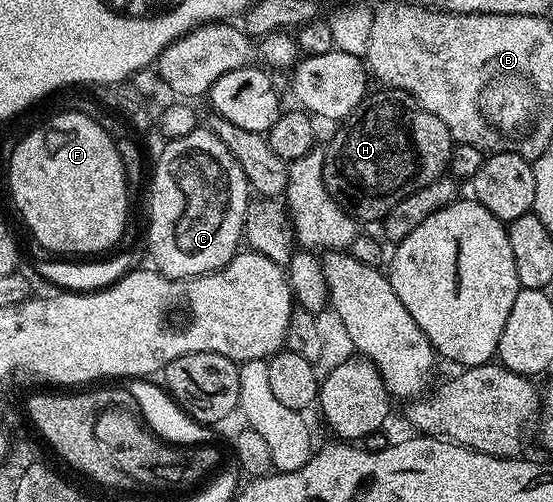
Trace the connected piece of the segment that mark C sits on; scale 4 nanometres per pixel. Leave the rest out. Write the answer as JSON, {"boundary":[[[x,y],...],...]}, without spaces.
{"boundary":[[[206,128],[193,130],[188,136],[171,138],[165,145],[166,147],[158,154],[158,163],[154,166],[154,175],[151,178],[149,175],[148,178],[148,186],[150,182],[150,223],[146,226],[146,242],[150,245],[150,254],[148,250],[149,261],[150,258],[154,261],[151,262],[153,269],[157,270],[159,274],[163,274],[165,278],[195,278],[201,274],[211,274],[213,270],[223,270],[235,254],[239,253],[244,242],[246,211],[250,209],[252,201],[250,181],[244,176],[244,168],[240,168],[236,156],[232,156],[232,152],[228,152],[228,148],[224,148],[224,144],[218,137]]]}

